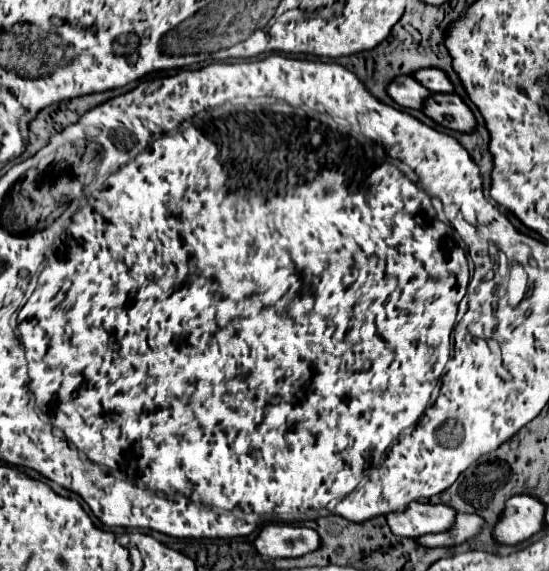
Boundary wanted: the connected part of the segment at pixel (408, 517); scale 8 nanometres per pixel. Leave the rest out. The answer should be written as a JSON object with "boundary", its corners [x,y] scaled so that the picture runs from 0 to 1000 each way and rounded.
{"boundary":[[[749,879],[730,897],[705,900],[705,918],[719,939],[760,942],[770,935],[811,932],[829,914],[829,893],[811,883]]]}

